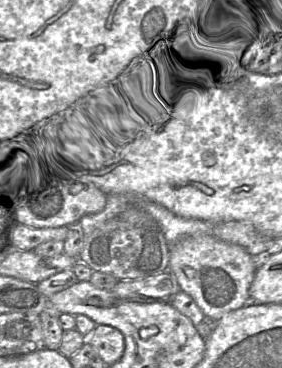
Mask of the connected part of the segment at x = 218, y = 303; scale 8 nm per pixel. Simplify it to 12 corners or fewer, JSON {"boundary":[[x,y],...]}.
{"boundary":[[193,235],[168,269],[213,322],[248,304],[257,267],[242,246]]}

